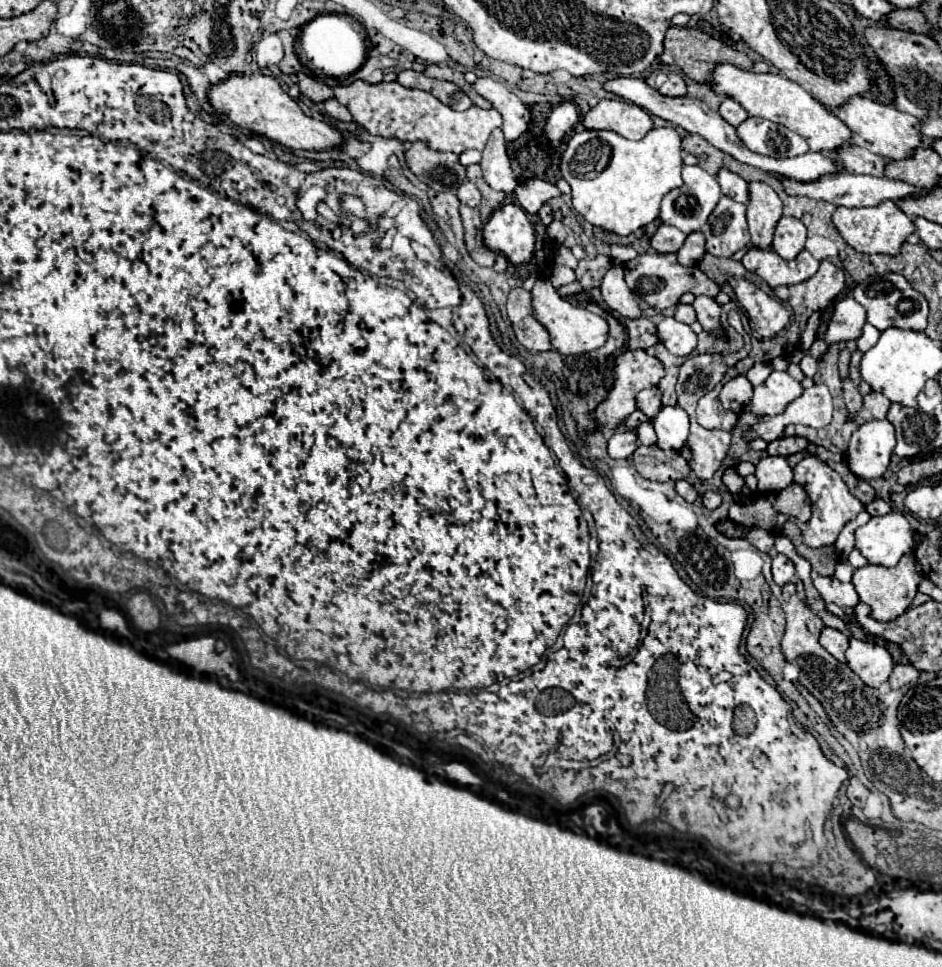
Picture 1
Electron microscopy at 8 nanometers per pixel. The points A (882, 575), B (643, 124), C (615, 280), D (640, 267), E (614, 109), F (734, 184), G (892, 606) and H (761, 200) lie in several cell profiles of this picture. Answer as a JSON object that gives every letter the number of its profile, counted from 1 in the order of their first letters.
{"A":1,"B":2,"C":3,"D":4,"E":2,"F":5,"G":1,"H":6}

